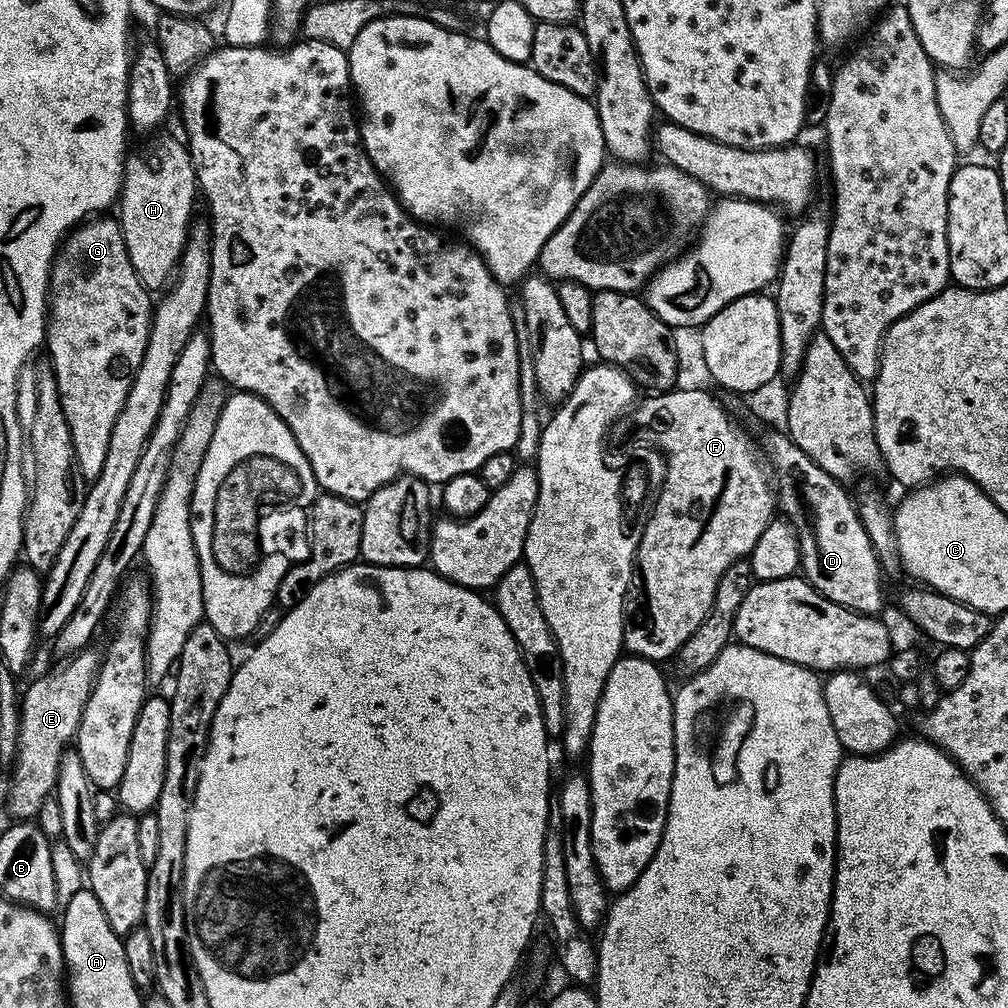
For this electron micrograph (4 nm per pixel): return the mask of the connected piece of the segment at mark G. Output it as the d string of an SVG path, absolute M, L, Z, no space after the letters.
M108 218L89 219L64 237L52 261L52 277L48 279L46 352L48 348L48 356L52 359L50 371L56 380L62 414L73 440L76 466L84 478L95 478L102 470L102 462L106 462L110 430L114 430L114 418L118 418L130 394L134 374L138 366L142 366L154 311L153 297L148 297L151 296L149 289L140 283L130 262L119 219L104 219Z

